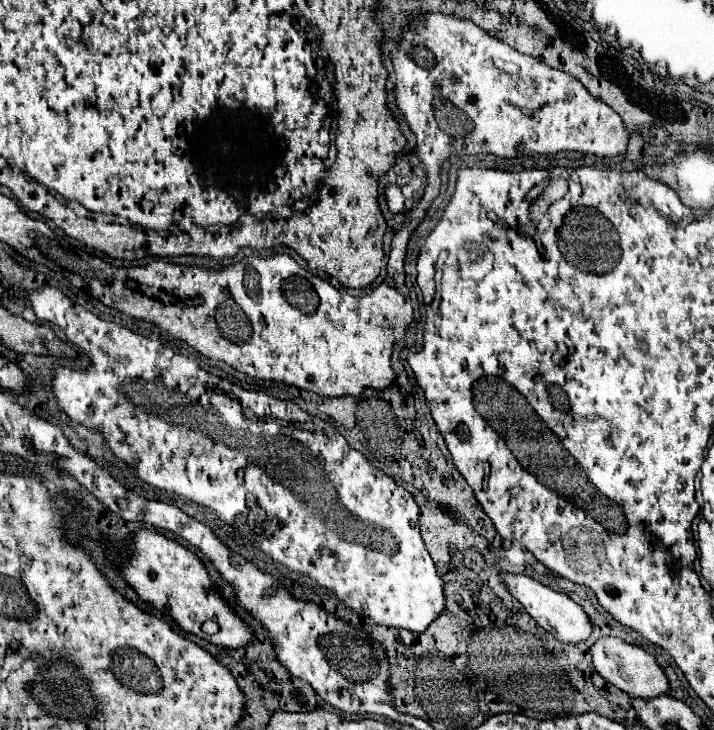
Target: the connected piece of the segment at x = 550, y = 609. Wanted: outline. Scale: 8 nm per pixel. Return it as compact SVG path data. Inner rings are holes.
M499 574L505 588L511 592L511 596L527 610L527 614L541 626L545 628L549 634L553 634L557 640L561 642L583 642L591 636L591 622L587 618L587 614L583 612L583 608L579 604L575 604L567 594L563 592L555 592L547 586L543 586L541 582L523 576L523 574Z

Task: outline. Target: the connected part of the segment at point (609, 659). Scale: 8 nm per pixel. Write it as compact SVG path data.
M601 638L599 642L595 642L589 648L589 652L591 652L591 658L593 658L595 670L607 682L621 688L629 696L653 698L653 696L659 696L659 694L669 694L669 684L667 684L667 678L665 678L663 670L659 668L657 660L651 654L647 654L641 646L627 644L627 642L619 640L619 638Z

